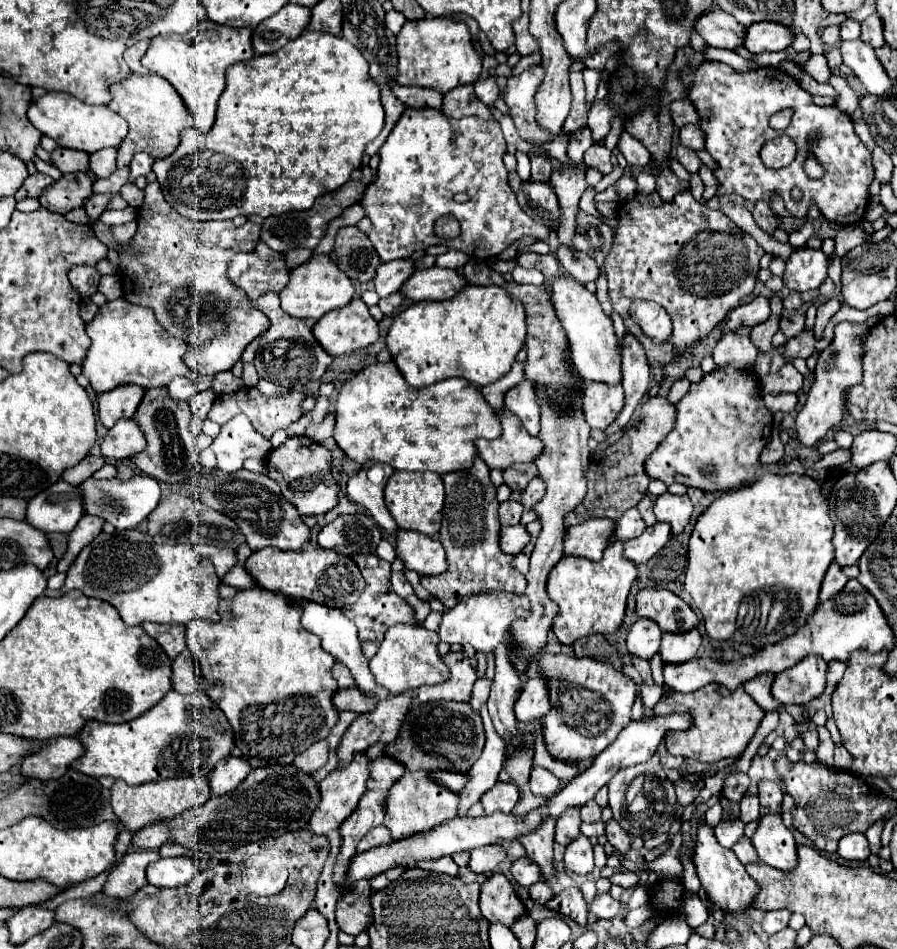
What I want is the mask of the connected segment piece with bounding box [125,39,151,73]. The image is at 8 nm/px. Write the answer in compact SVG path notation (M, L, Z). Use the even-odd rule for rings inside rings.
M145 39L145 41L135 43L133 47L129 47L129 49L125 51L125 61L127 61L127 65L129 65L129 69L131 69L131 71L147 73L147 69L141 65L141 57L145 55L145 51L147 51L149 43L151 43L151 41L149 41L149 39Z

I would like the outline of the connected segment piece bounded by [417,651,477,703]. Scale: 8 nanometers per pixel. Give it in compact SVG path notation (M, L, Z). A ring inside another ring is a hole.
M447 653L443 657L451 671L451 679L441 683L441 685L429 685L429 687L419 687L417 689L417 699L421 703L425 701L469 701L471 699L471 689L473 683L477 681L475 669L469 665L467 655L461 653Z

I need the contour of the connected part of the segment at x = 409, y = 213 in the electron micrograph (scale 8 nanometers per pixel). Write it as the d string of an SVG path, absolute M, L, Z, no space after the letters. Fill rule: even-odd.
M407 107L405 113L401 115L401 119L397 121L397 125L393 127L389 139L387 139L387 141L383 143L383 147L379 149L381 163L379 163L379 167L377 167L377 177L375 177L375 181L365 189L363 199L359 201L361 207L363 207L363 211L365 211L365 215L367 215L369 221L371 221L371 229L367 231L367 235L369 235L369 241L373 243L373 247L375 247L379 259L381 259L383 263L395 261L395 259L409 259L411 253L417 251L417 249L427 249L427 247L431 247L431 245L439 245L441 241L439 241L439 239L435 237L435 233L433 233L433 223L435 223L439 217L443 217L443 215L453 215L453 217L459 221L459 225L461 225L461 235L459 235L455 241L445 241L445 245L451 247L451 249L463 251L463 253L467 253L467 255L473 255L475 259L491 259L491 257L497 257L499 253L503 253L507 247L511 247L513 243L517 243L517 241L523 239L523 237L533 237L535 241L547 241L551 229L545 227L545 225L535 223L533 219L529 219L529 217L521 211L521 207L517 205L515 193L513 193L513 189L511 189L509 183L507 183L507 167L505 167L505 163L503 163L505 147L507 147L507 143L505 143L505 139L503 139L503 135L501 135L501 127L499 127L497 121L485 121L485 119L477 119L477 117L451 119L451 117L441 115L439 109L411 109L411 107ZM455 193L467 193L471 199L469 199L467 203L455 203L455 199L453 199Z

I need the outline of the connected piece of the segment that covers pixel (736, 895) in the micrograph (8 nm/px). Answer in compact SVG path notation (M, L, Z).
M699 823L693 863L695 863L697 875L701 879L701 885L705 887L705 891L709 895L709 901L713 905L717 905L723 913L743 913L751 907L751 903L759 891L755 879L751 879L751 875L745 871L745 867L741 865L741 861L735 857L735 853L731 849L725 849L717 843L713 829L705 823Z

